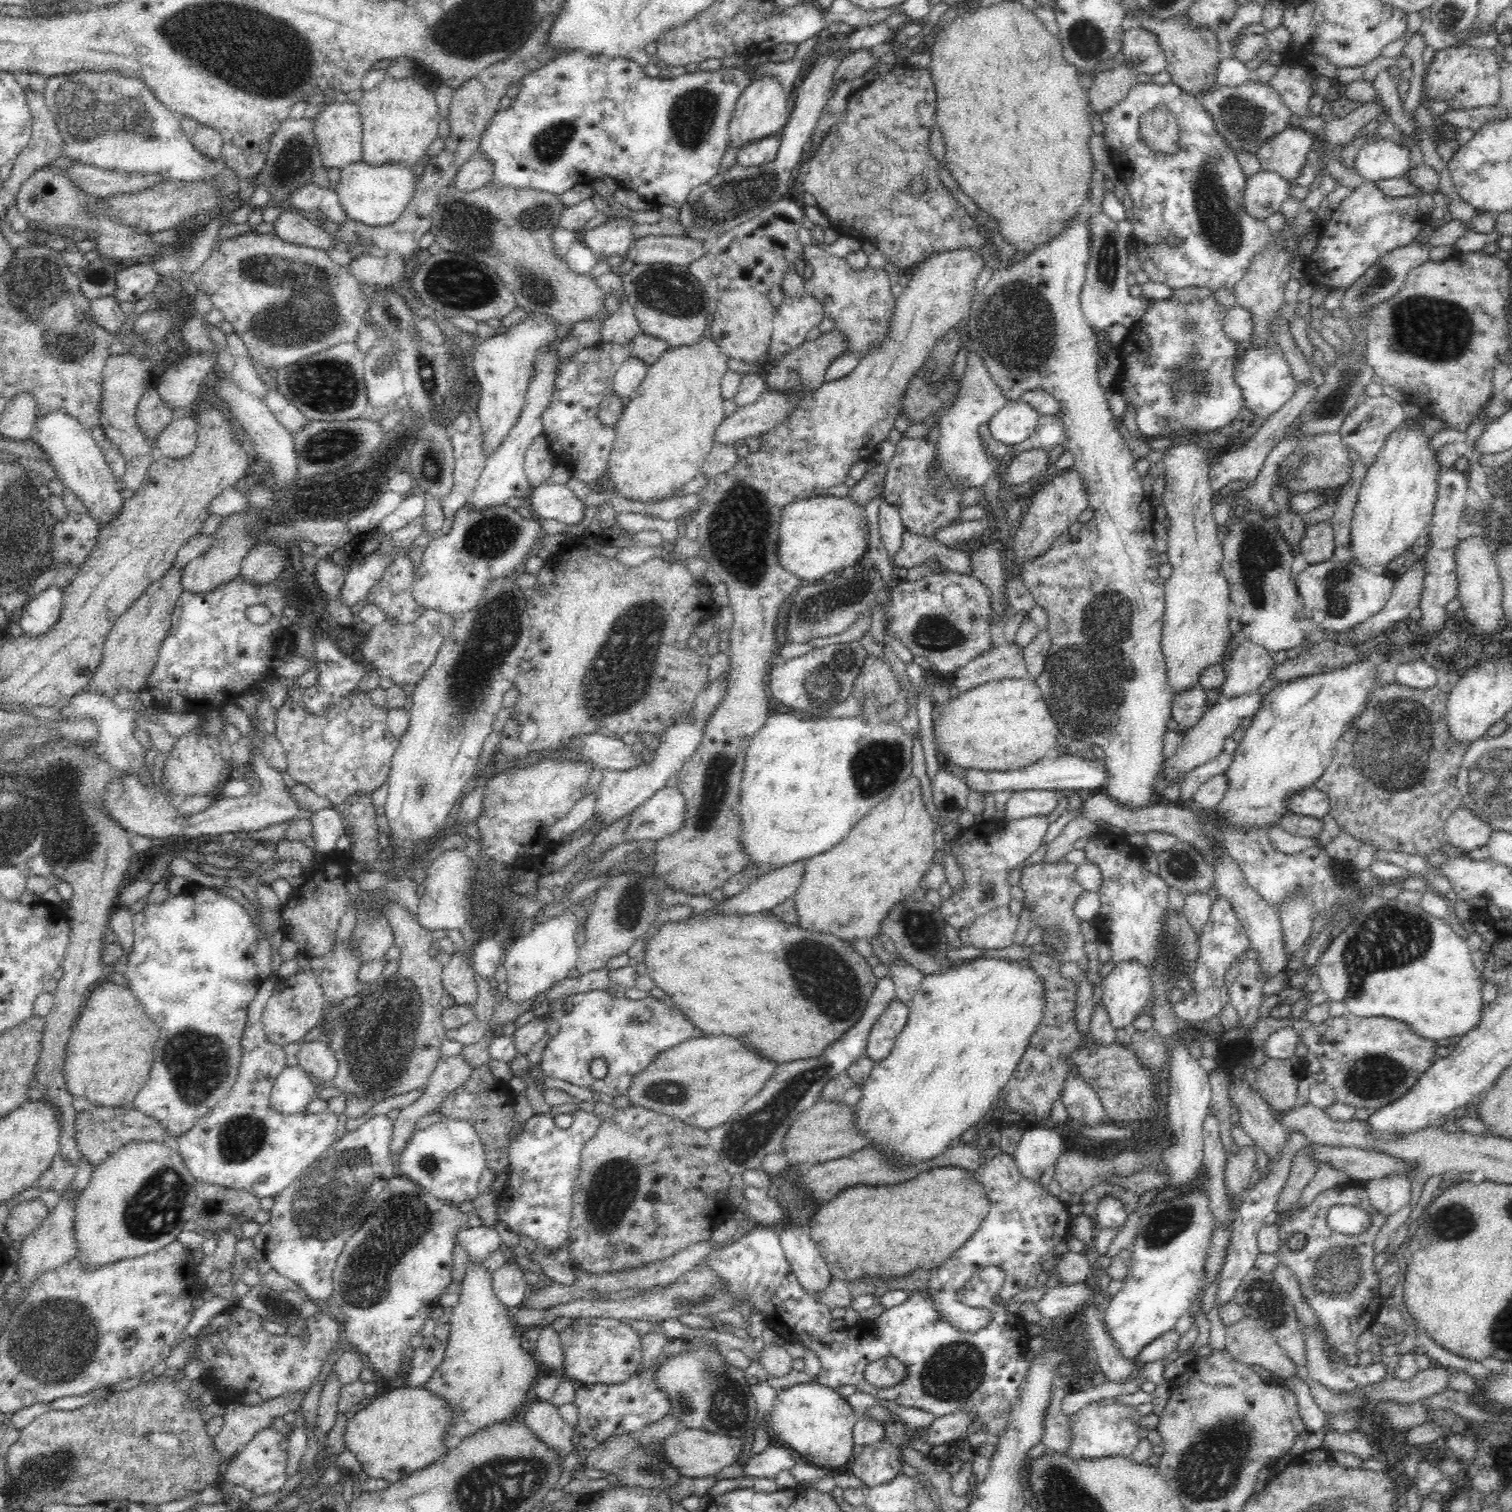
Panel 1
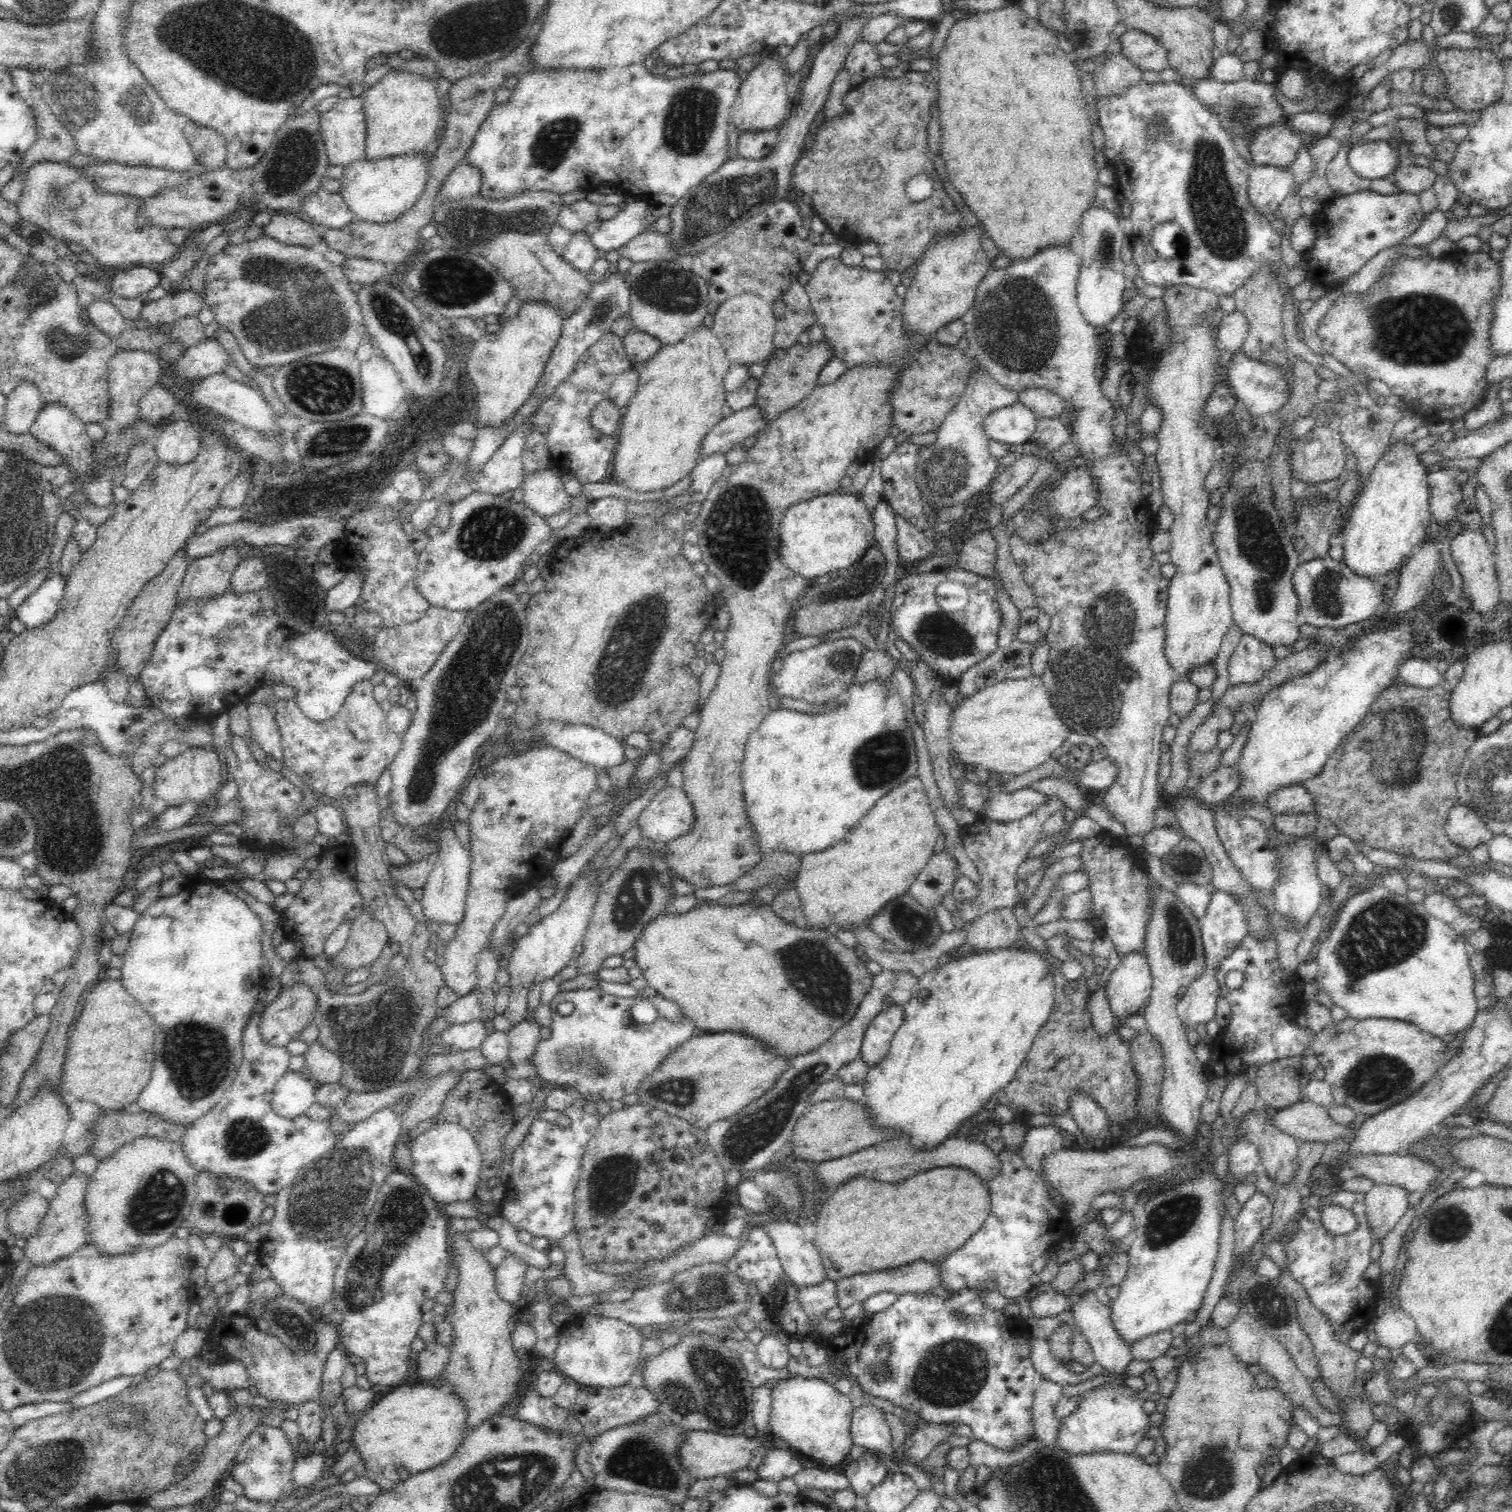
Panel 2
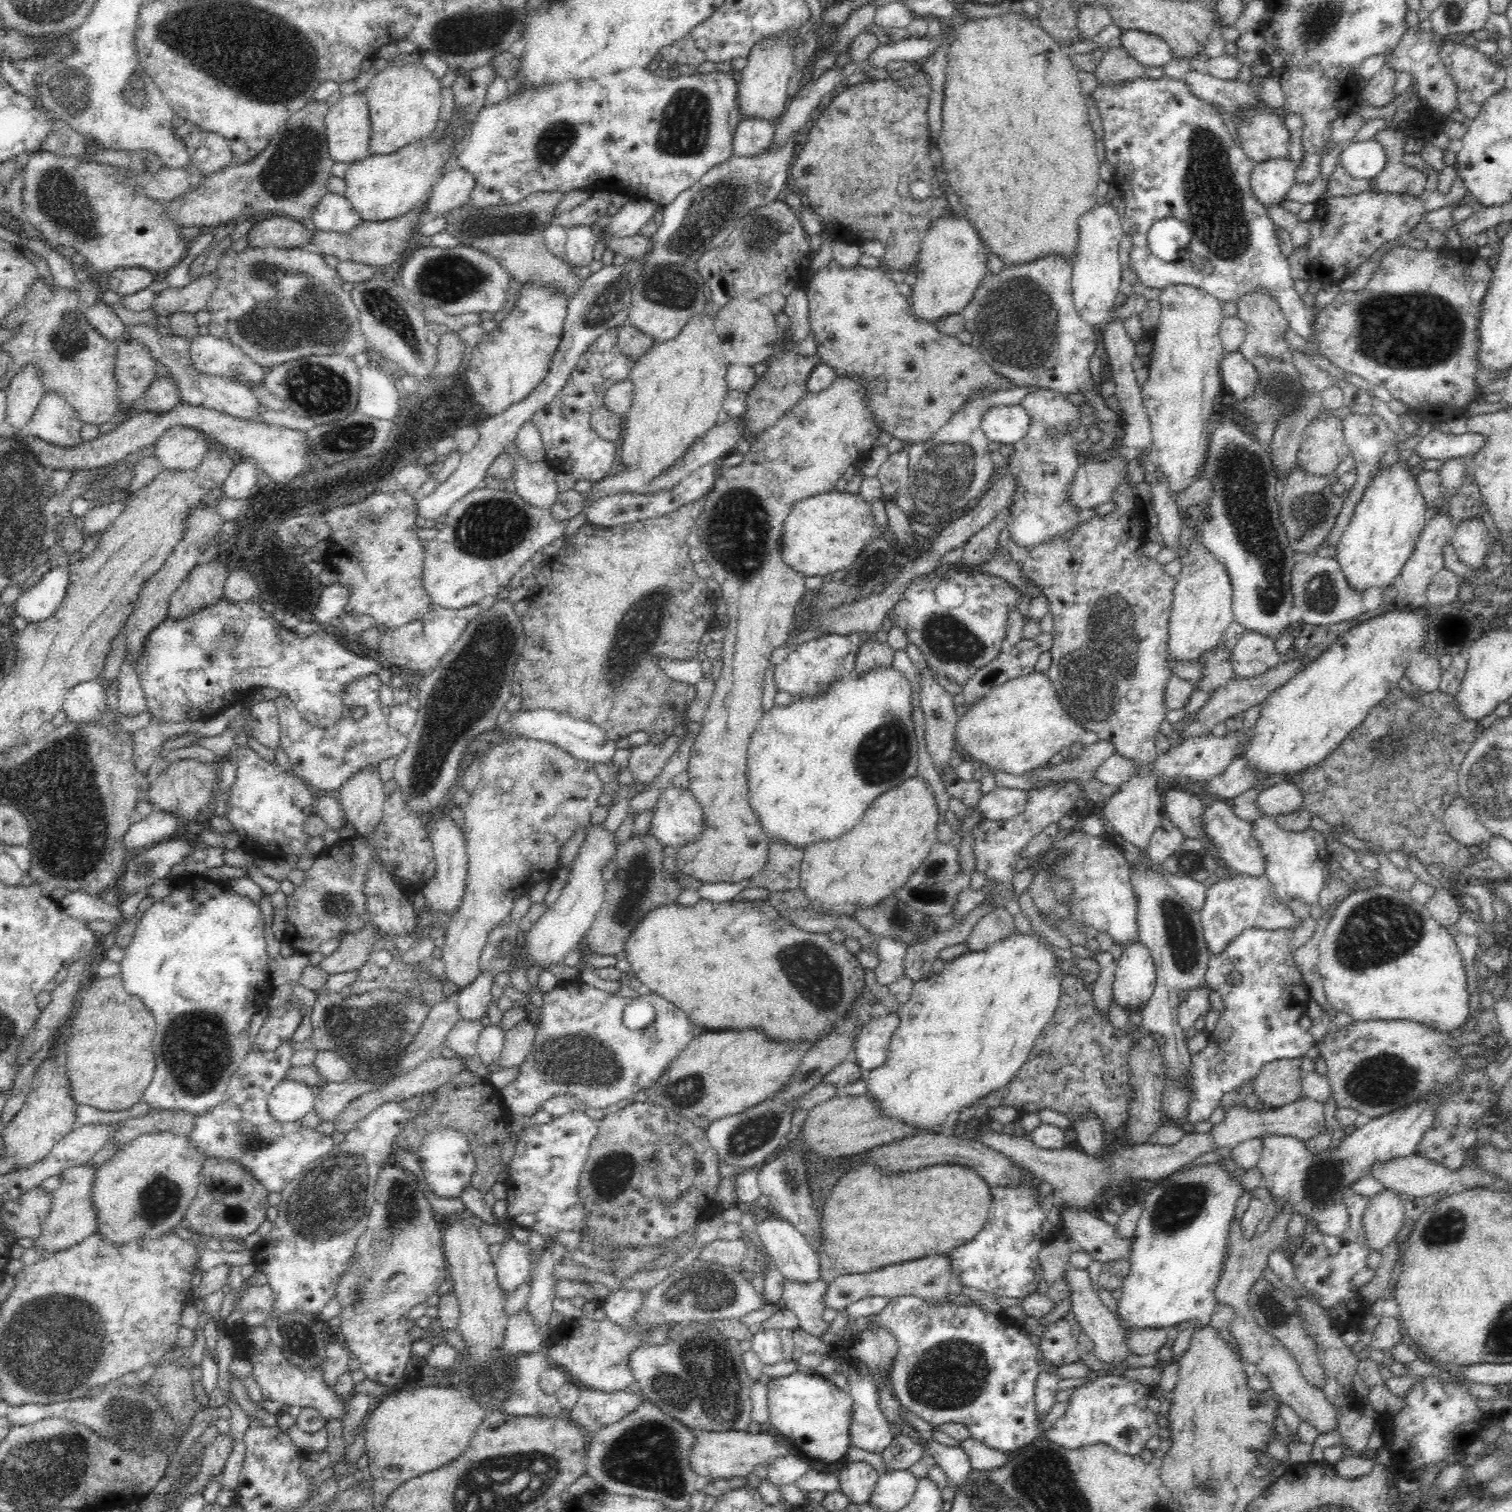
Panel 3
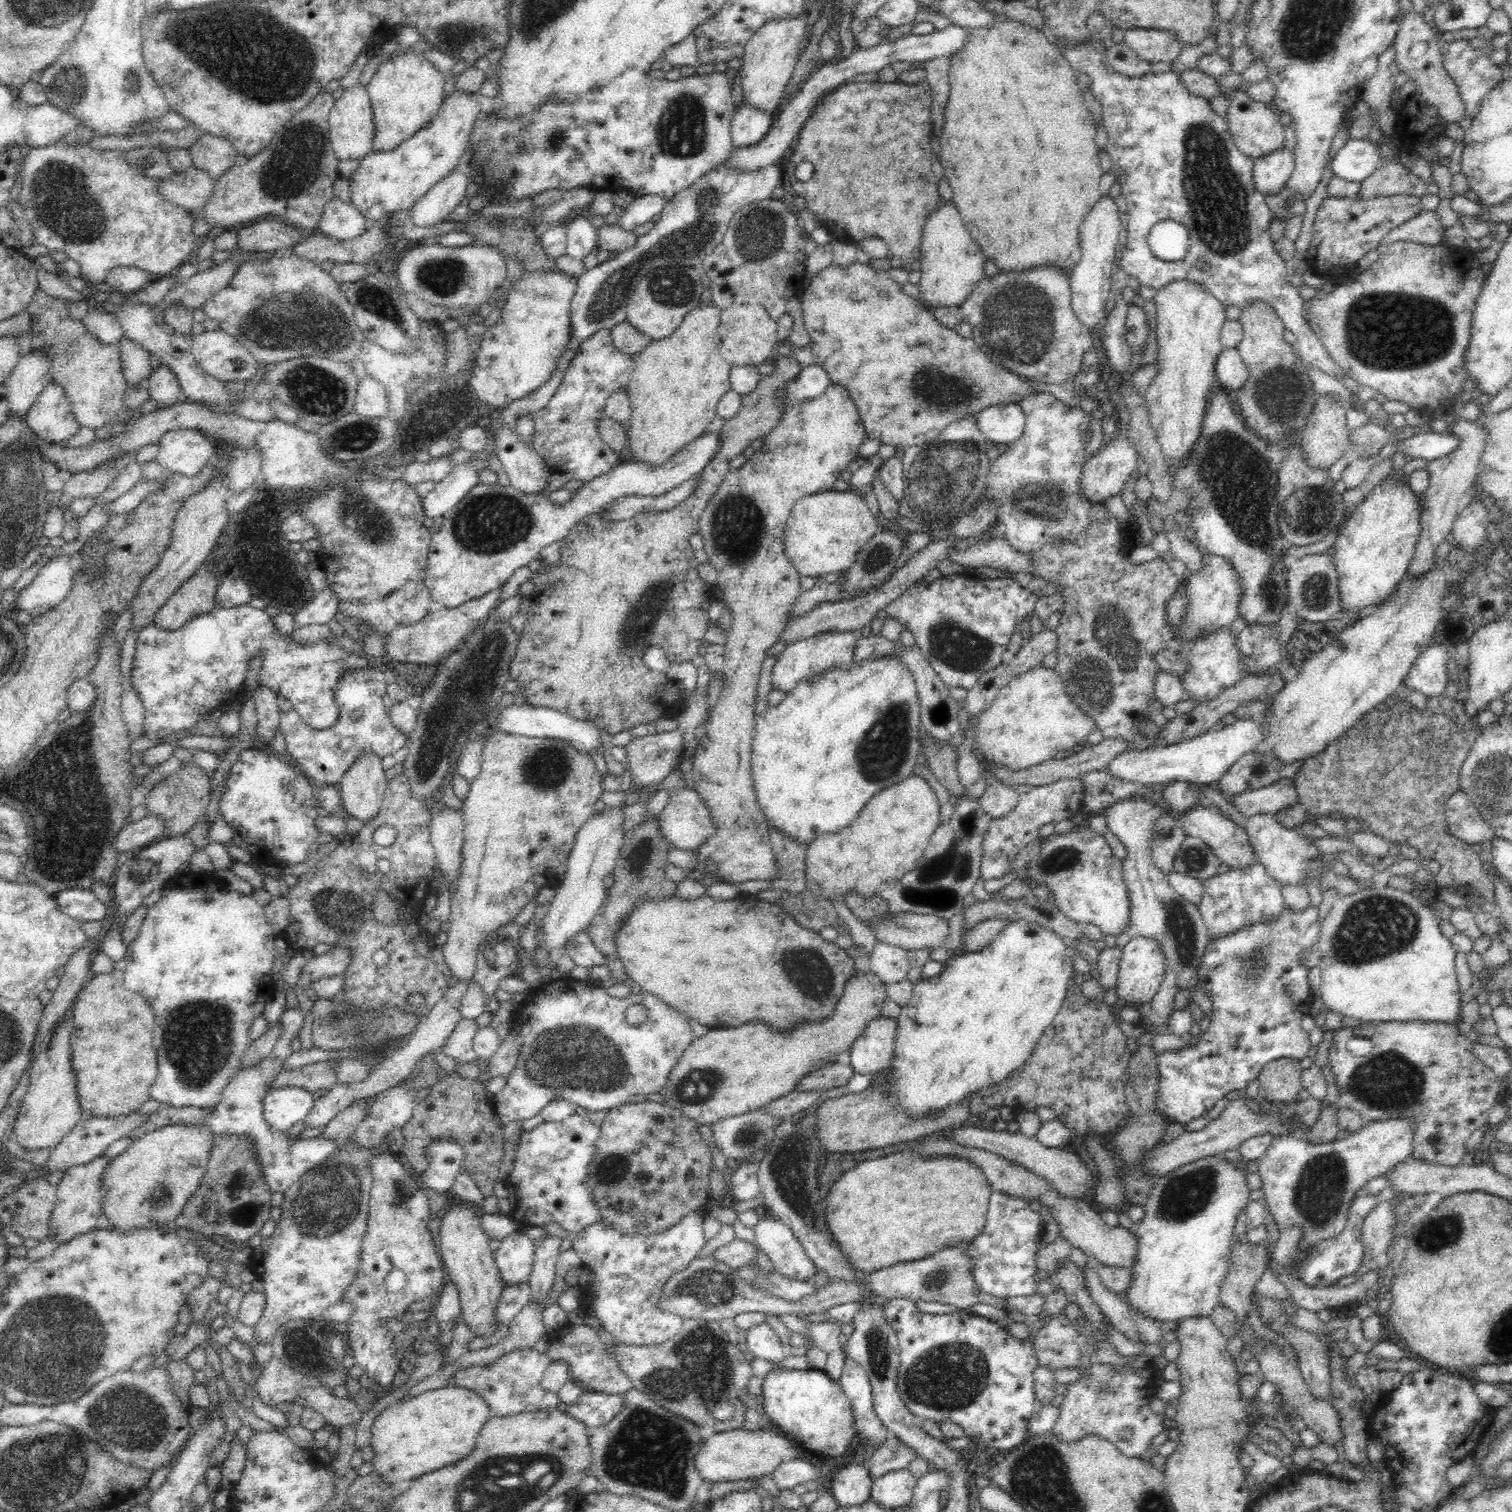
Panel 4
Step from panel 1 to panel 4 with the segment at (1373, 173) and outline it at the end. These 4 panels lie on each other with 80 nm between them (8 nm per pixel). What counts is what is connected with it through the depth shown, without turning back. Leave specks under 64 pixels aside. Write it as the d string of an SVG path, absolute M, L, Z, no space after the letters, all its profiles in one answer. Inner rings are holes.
M1348 139L1329 162L1332 176L1360 182L1370 176L1381 164L1376 143L1368 139Z

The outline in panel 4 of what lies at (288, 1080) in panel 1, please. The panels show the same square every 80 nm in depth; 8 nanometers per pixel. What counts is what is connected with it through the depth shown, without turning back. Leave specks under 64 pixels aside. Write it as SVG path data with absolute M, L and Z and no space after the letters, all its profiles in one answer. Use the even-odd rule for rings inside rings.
M283 1086L275 1088L262 1099L262 1119L270 1131L284 1131L305 1120L312 1110L316 1095L305 1088Z

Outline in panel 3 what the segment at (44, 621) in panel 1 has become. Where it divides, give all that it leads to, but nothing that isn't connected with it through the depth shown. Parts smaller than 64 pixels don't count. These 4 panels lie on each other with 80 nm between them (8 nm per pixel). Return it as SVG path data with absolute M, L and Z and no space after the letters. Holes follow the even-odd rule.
M52 566L40 580L26 591L22 591L15 600L12 613L19 614L30 623L46 620L52 616L62 604L68 586L70 585L70 571L67 566Z

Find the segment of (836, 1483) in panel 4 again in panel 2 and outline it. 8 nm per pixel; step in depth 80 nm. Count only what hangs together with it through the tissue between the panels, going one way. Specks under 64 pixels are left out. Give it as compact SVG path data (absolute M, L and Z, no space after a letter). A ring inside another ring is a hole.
M864 1455L857 1461L850 1462L845 1468L843 1475L848 1479L848 1488L854 1491L859 1502L865 1502L868 1493L886 1478L886 1468L878 1463L872 1455Z

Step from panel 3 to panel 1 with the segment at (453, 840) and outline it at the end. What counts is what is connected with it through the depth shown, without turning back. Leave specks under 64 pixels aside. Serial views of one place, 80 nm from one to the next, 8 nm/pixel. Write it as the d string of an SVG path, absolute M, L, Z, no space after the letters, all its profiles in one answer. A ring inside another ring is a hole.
M454 848L446 850L434 860L428 869L427 877L423 884L425 891L419 898L418 923L433 932L436 930L458 929L466 932L470 930L466 924L466 910L464 904L469 891L469 881L472 878L473 861L464 850Z

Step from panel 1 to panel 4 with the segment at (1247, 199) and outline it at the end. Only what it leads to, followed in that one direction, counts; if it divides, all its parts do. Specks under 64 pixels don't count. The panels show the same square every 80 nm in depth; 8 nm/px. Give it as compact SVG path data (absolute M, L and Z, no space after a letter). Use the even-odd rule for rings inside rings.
M1285 146L1253 159L1253 179L1260 193L1279 192L1294 170L1295 154Z

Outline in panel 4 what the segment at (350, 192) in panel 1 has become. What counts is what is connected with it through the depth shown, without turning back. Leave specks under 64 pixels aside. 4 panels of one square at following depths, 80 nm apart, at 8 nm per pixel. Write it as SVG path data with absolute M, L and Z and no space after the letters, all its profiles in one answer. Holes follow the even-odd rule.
M454 88L446 96L434 118L402 140L394 150L367 154L351 174L351 202L367 220L384 219L390 212L410 209L435 184L461 168L462 156L469 150L471 132L481 114L476 94Z

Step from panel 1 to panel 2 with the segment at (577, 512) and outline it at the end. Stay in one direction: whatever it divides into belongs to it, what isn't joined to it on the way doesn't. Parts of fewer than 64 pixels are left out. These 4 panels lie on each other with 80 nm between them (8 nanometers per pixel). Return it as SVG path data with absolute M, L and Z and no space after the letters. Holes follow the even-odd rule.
M551 467L534 470L524 468L522 474L522 500L534 512L552 516L568 506L570 495L563 489L561 477L552 473Z

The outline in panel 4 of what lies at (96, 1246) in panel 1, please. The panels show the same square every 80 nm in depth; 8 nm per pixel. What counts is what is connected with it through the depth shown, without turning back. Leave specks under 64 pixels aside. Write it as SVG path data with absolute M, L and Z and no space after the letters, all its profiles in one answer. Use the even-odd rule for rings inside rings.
M202 1122L168 1124L134 1139L125 1151L112 1158L101 1182L101 1188L105 1190L103 1211L112 1224L111 1228L160 1228L166 1226L168 1220L174 1220L174 1217L182 1212L188 1198L200 1186L214 1143L213 1132L203 1126Z

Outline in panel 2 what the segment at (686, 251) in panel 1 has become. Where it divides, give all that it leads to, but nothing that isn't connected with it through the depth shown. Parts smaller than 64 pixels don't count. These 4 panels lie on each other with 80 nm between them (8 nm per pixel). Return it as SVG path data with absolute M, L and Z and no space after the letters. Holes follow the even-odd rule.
M643 230L638 236L620 246L617 250L621 257L634 262L648 260L670 260L676 258L676 251L670 249L668 237L664 232L650 232Z

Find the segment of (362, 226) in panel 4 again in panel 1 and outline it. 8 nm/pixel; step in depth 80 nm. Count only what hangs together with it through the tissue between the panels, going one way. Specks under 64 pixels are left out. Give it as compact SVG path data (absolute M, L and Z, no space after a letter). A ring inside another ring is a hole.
M305 184L291 194L290 209L311 212L340 226L348 220L335 189Z

